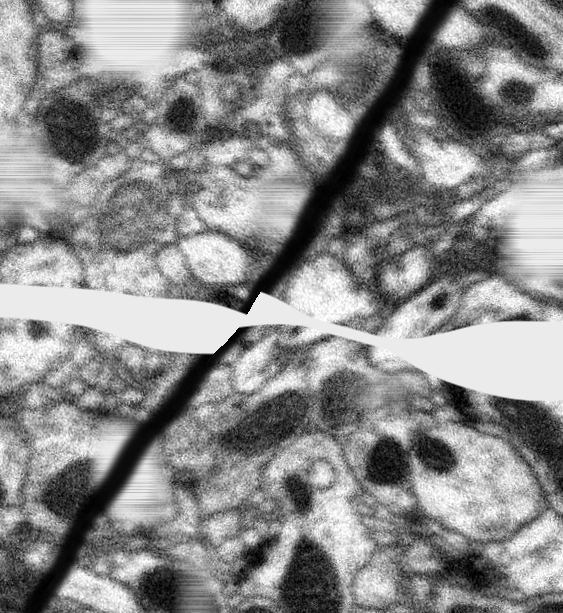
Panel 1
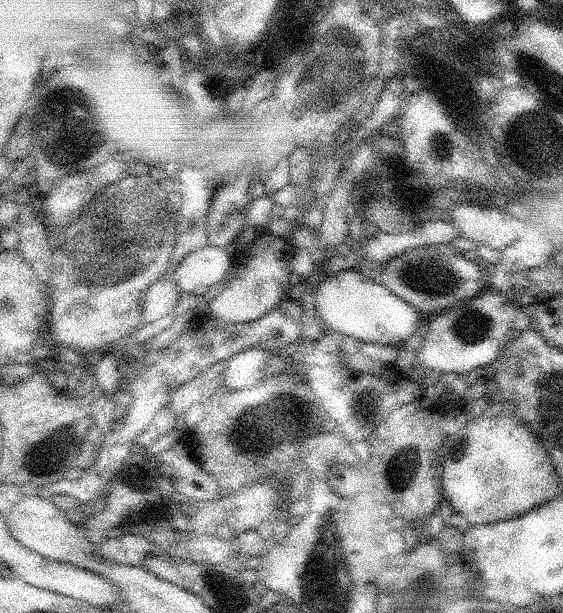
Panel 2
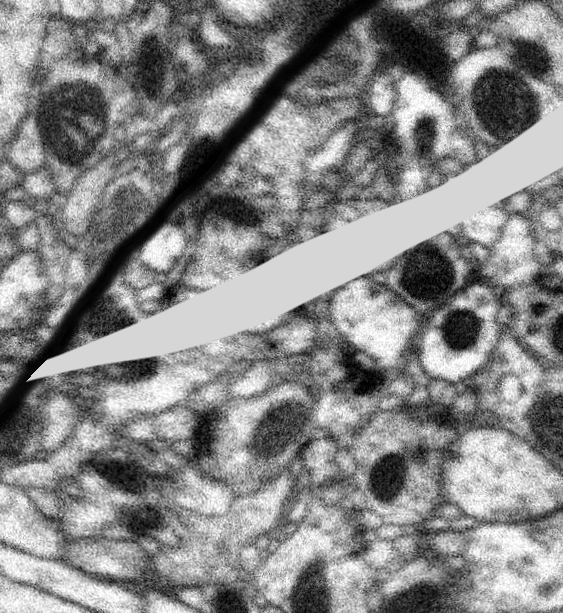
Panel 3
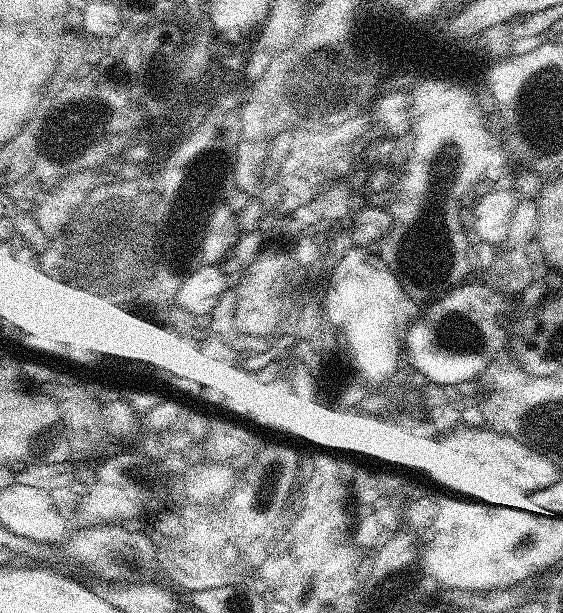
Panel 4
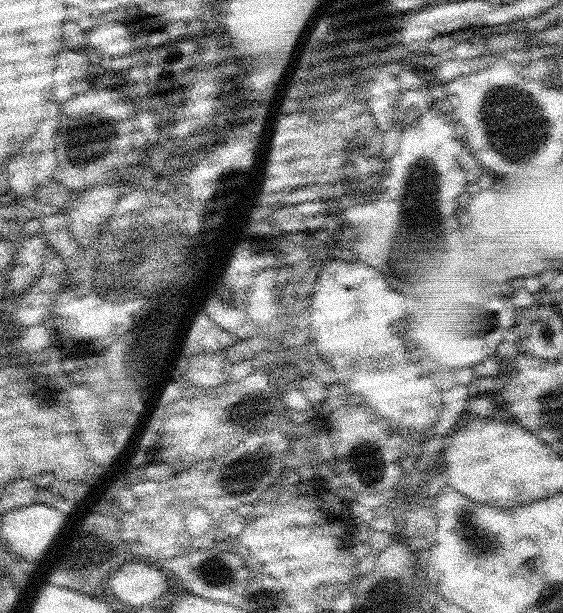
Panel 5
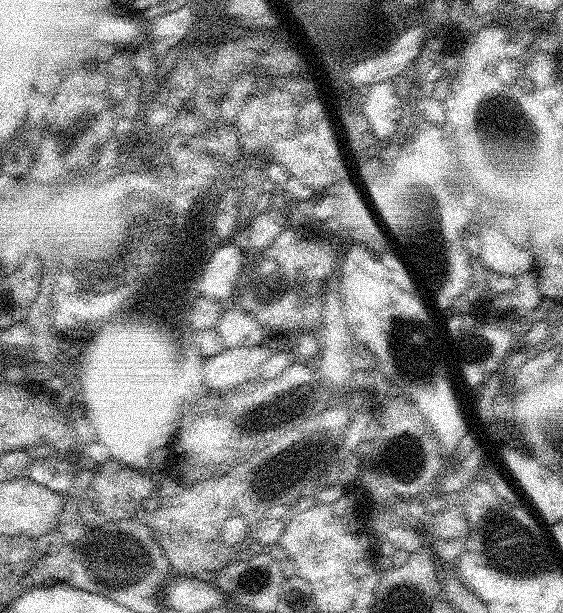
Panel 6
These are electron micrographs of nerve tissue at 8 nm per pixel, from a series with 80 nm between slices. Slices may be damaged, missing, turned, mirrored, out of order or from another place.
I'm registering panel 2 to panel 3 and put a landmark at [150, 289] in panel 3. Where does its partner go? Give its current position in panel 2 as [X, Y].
[177, 317]

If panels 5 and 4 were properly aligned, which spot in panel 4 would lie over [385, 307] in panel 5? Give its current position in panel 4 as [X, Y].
[393, 304]

